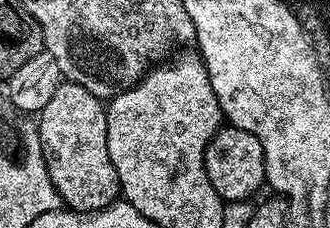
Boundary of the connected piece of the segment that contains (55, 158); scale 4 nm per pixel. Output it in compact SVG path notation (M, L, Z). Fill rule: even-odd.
M64 81L52 93L52 101L37 112L36 130L42 156L60 193L63 204L71 211L103 211L119 198L120 188L116 165L108 157L108 125L103 100L94 96L84 85Z

